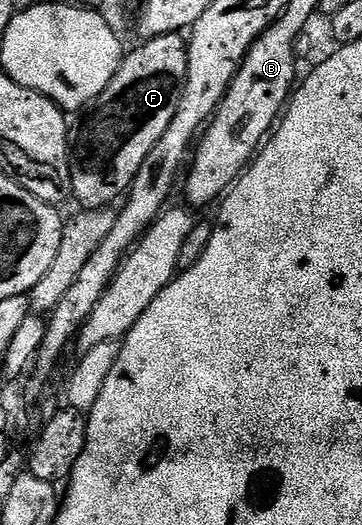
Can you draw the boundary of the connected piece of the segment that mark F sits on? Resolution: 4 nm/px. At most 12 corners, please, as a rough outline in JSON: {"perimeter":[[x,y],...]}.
{"perimeter":[[180,34],[123,55],[68,132],[72,198],[123,199],[170,128]]}

